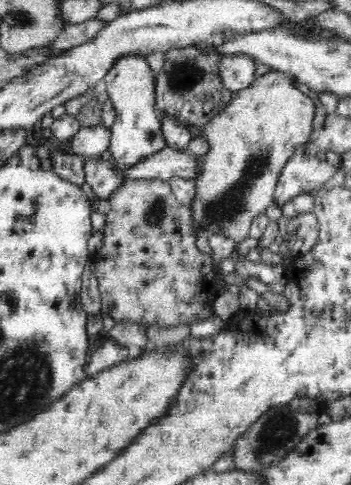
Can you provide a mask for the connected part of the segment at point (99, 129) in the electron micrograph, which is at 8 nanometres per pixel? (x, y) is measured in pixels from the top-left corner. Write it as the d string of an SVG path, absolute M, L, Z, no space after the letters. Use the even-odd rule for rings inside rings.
M99 124L92 128L80 127L79 131L67 141L66 151L90 157L100 157L102 153L109 150L111 130Z

